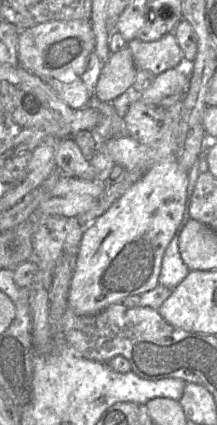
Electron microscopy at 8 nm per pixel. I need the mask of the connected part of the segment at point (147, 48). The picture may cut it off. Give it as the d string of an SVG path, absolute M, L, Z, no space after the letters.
M165 34L156 41L143 42L137 38L126 43L137 69L151 72L154 76L179 66L184 57L176 37Z

